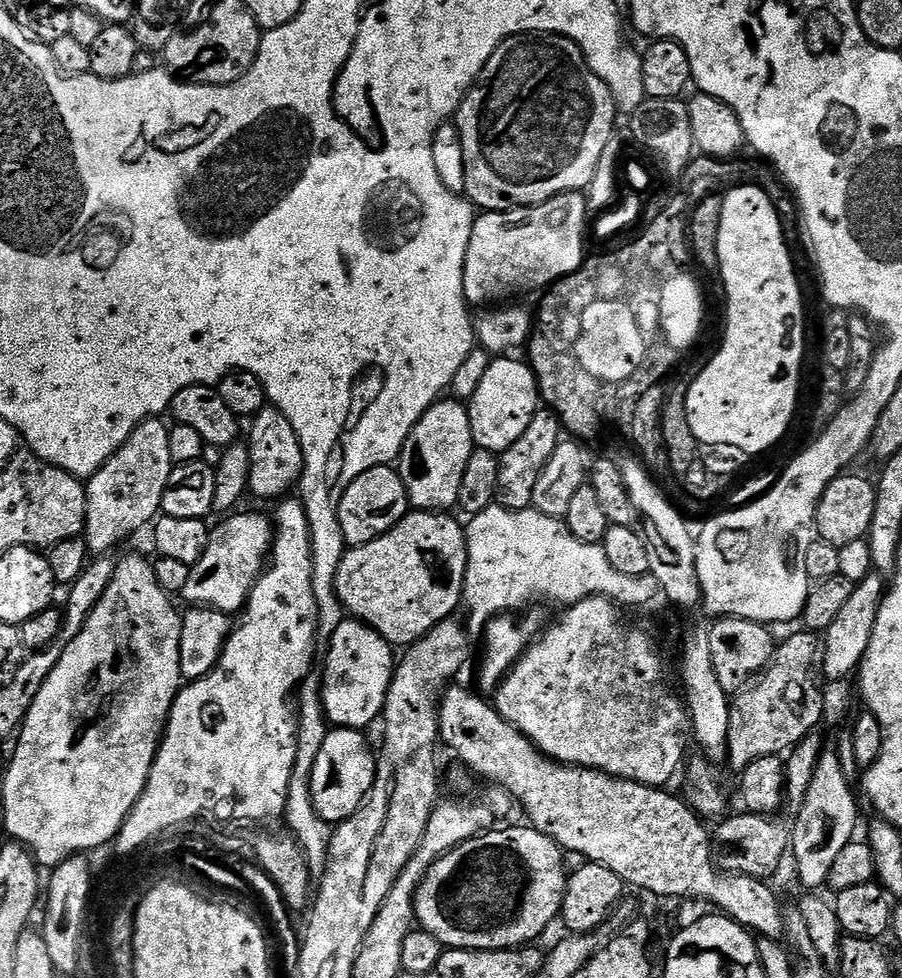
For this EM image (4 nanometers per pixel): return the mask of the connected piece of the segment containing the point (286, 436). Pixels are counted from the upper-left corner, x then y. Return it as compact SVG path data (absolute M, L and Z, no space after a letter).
M266 406L257 416L251 417L252 429L247 429L246 443L250 454L250 482L248 492L260 500L275 501L289 495L288 492L297 487L304 474L304 455L298 442L298 434L294 434L294 426L290 426L290 418L282 414L275 406Z

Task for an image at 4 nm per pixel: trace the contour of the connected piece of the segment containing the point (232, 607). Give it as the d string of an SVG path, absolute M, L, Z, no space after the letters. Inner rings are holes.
M240 512L229 515L225 524L213 527L208 534L208 545L198 558L198 562L190 567L190 578L186 578L186 586L182 593L185 605L199 606L201 608L213 608L216 612L225 614L239 613L248 602L248 596L252 593L252 588L256 585L256 580L260 573L265 571L266 561L272 551L274 539L273 523L264 516L259 516L256 512Z

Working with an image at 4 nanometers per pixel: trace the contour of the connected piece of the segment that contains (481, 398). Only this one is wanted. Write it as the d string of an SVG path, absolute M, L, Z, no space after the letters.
M516 358L493 359L466 404L473 445L497 454L514 446L514 442L522 438L526 426L530 426L542 404L535 373L523 359L512 359Z

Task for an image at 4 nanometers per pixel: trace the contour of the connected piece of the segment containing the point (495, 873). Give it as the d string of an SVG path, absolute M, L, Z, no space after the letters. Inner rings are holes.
M501 827L475 836L434 862L424 875L416 891L416 920L419 927L434 934L445 949L470 948L478 952L515 950L536 942L555 920L557 923L564 907L564 891L570 875L569 869L564 869L566 853L538 829L523 827Z

